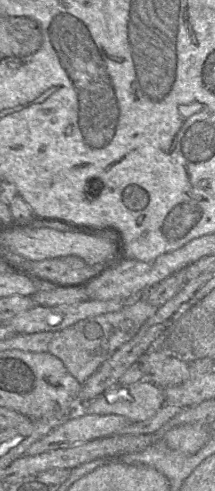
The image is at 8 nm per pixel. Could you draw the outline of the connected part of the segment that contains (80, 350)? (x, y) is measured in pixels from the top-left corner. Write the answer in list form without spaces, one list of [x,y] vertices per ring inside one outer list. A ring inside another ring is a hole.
[[[142,299],[119,311],[80,320],[54,333],[48,352],[60,359],[68,372],[82,385],[121,345],[137,334],[156,310],[157,308]]]

